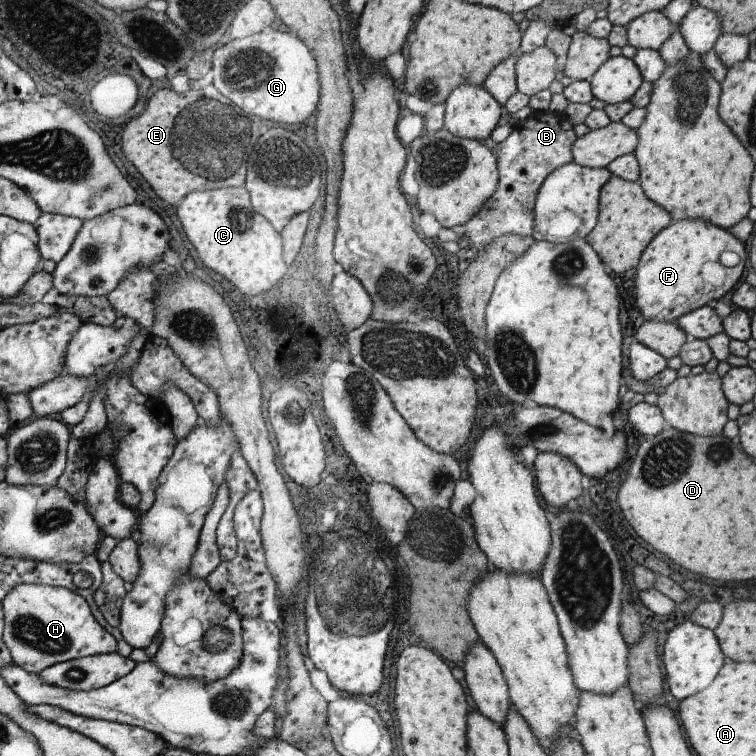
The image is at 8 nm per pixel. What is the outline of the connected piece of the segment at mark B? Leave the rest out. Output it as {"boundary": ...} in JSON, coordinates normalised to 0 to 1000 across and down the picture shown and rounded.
{"boundary":[[[726,146],[705,148],[694,160],[685,160],[677,165],[675,179],[656,196],[656,201],[660,201],[660,249],[651,258],[651,262],[644,265],[634,283],[612,296],[614,304],[616,304],[614,311],[627,328],[631,328],[632,332],[640,331],[653,316],[672,310],[704,312],[708,306],[708,267],[712,253],[731,225],[759,212],[757,198],[763,183],[759,167],[755,160],[749,159],[749,152],[731,149]]]}

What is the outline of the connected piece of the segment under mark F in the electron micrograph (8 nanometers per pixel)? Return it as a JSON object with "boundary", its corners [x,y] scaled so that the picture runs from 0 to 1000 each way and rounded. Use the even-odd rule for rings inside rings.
{"boundary":[[[930,291],[889,294],[851,333],[839,366],[841,402],[853,423],[896,425],[899,418],[966,388],[987,354],[985,320],[966,304]]]}

